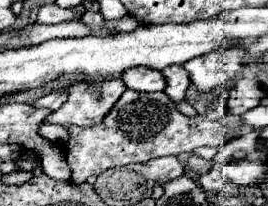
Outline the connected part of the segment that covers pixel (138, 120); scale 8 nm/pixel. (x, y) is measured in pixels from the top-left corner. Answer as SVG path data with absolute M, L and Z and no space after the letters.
M127 89L105 119L95 127L67 125L69 139L61 143L63 155L71 169L71 181L83 183L89 175L99 175L111 167L123 167L129 163L143 163L163 155L191 153L201 145L221 147L233 135L231 129L241 125L239 117L231 117L227 105L219 105L217 111L197 117L185 117L179 113L173 99L167 93L139 93Z

